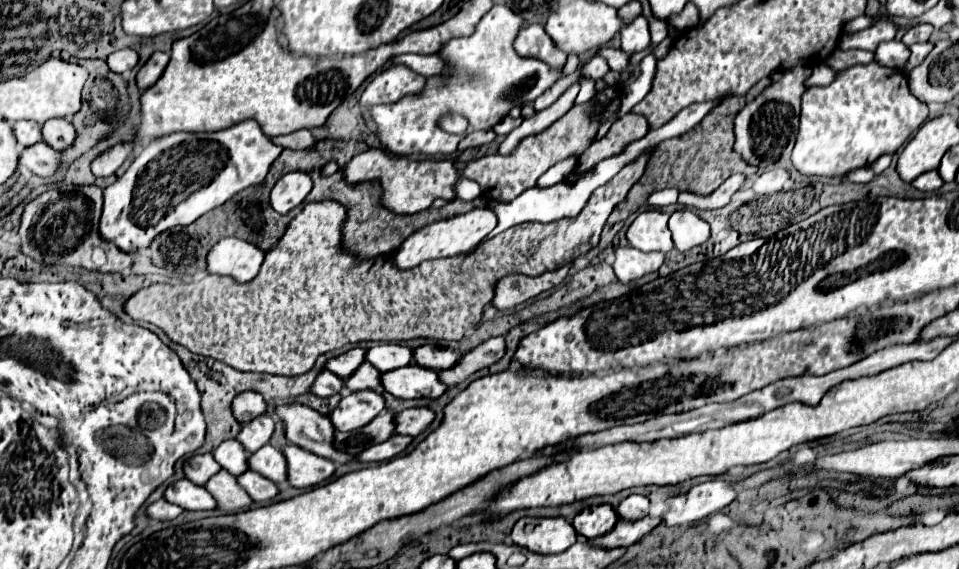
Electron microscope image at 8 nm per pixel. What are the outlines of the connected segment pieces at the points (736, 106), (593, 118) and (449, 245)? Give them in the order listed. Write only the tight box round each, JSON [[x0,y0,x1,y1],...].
[[608,78,770,224],[466,97,620,202],[394,208,496,268]]

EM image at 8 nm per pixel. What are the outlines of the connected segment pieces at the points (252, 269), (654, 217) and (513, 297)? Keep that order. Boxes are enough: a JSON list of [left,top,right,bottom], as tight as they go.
[[206,236,264,282],[626,210,674,252],[492,264,570,310]]

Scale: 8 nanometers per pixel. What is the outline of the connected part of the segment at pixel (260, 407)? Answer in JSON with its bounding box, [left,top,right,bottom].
[232,392,266,424]

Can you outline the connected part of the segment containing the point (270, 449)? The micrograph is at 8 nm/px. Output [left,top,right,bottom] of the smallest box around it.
[248,444,286,486]

